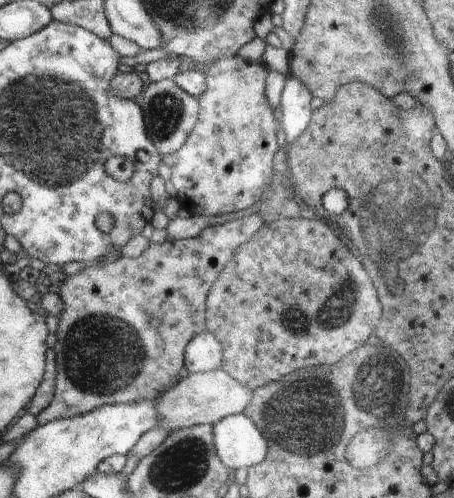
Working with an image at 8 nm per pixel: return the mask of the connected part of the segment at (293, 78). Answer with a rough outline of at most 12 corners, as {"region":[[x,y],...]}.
{"region":[[285,75],[279,107],[287,146],[310,124],[309,86]]}

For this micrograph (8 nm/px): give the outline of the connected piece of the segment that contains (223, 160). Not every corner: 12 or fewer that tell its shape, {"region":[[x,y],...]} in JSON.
{"region":[[221,57],[171,182],[191,214],[252,211],[278,124],[260,61]]}

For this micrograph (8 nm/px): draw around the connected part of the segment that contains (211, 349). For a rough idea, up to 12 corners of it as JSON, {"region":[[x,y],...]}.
{"region":[[204,332],[185,348],[189,373],[219,368],[221,344]]}

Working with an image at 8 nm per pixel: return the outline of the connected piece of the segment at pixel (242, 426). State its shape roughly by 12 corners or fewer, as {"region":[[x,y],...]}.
{"region":[[244,413],[213,425],[229,471],[260,464],[266,439]]}

